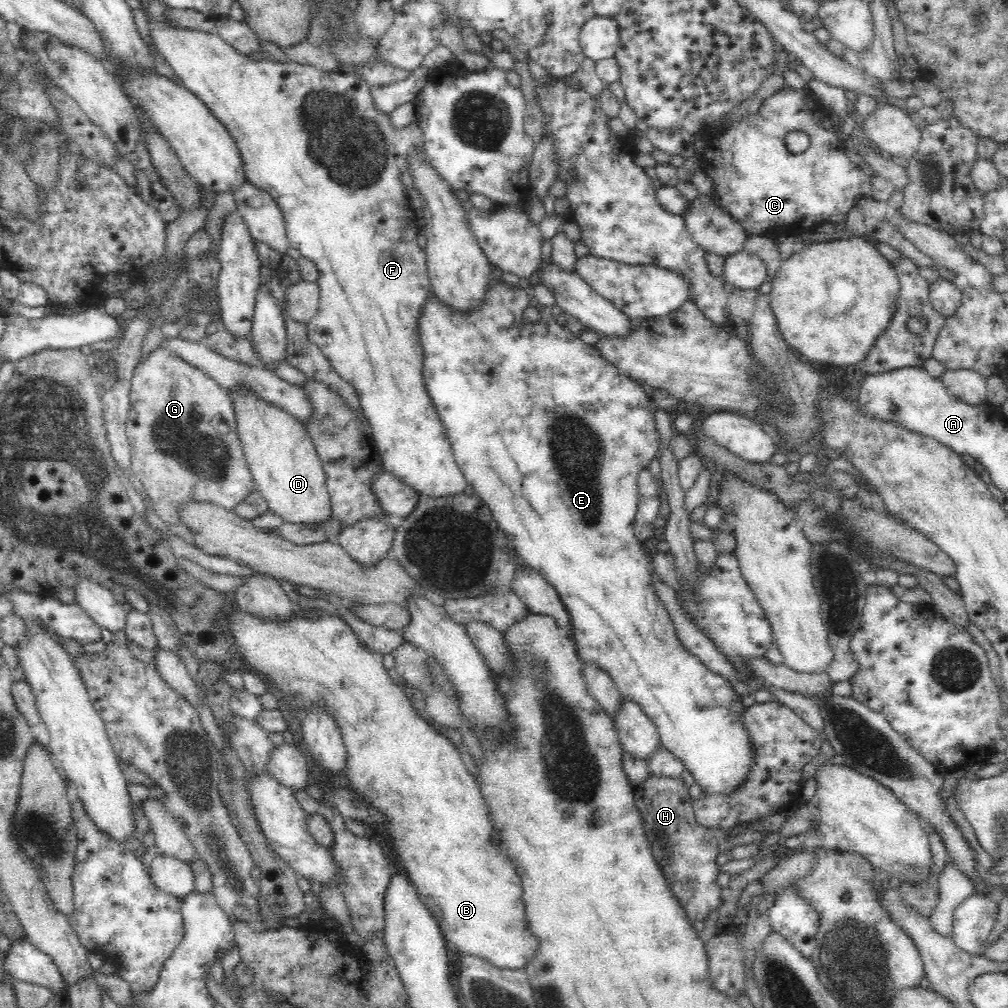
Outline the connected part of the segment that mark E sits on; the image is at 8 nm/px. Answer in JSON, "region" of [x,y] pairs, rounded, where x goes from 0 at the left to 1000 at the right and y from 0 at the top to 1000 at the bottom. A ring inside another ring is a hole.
{"region":[[[489,277],[485,280],[481,299],[473,306],[473,309],[468,309],[463,313],[444,307],[433,295],[428,294],[422,302],[422,309],[419,309],[416,315],[416,334],[421,350],[419,374],[447,438],[449,453],[463,476],[463,480],[468,481],[470,490],[477,493],[482,499],[494,524],[498,525],[498,528],[501,528],[506,535],[512,550],[552,584],[566,614],[565,633],[570,638],[571,649],[576,658],[591,659],[606,672],[618,693],[625,693],[629,698],[637,701],[637,705],[652,720],[656,741],[677,755],[679,762],[687,769],[696,787],[727,789],[747,763],[750,751],[750,743],[744,733],[743,724],[740,724],[739,717],[736,716],[737,706],[741,700],[735,696],[733,688],[728,686],[725,675],[702,665],[692,652],[688,652],[675,638],[663,605],[653,593],[652,585],[648,580],[646,549],[643,549],[638,540],[630,533],[628,522],[634,493],[633,470],[637,465],[643,464],[645,458],[652,454],[656,441],[649,419],[649,409],[651,409],[649,399],[643,395],[637,382],[613,370],[609,362],[599,358],[599,354],[589,347],[589,342],[582,342],[574,333],[558,325],[556,320],[550,316],[547,305],[535,301],[532,295],[524,289],[514,287],[514,285],[508,287],[501,281],[492,281],[492,278]],[[524,304],[530,304],[535,308],[536,317],[522,320],[518,316],[518,310]]]}

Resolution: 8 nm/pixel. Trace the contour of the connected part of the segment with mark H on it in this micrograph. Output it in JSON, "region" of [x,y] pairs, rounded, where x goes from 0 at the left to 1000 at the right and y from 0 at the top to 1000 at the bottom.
{"region":[[[645,767],[643,772],[639,772],[637,778],[627,780],[627,784],[631,803],[639,816],[641,832],[643,832],[647,849],[651,858],[655,860],[665,885],[673,892],[677,903],[681,904],[681,911],[685,914],[697,914],[706,901],[714,900],[712,897],[716,893],[715,888],[718,884],[710,876],[710,869],[713,865],[713,857],[710,856],[710,850],[713,848],[710,829],[690,813],[688,795],[676,772],[653,771]]]}

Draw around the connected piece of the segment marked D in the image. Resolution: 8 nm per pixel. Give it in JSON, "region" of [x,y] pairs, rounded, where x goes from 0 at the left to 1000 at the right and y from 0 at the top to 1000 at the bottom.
{"region":[[[245,383],[224,385],[232,406],[234,429],[240,441],[246,464],[251,477],[262,496],[267,500],[267,506],[279,512],[290,520],[317,520],[327,514],[327,491],[322,479],[322,470],[318,454],[304,426],[290,412],[260,396]]]}

